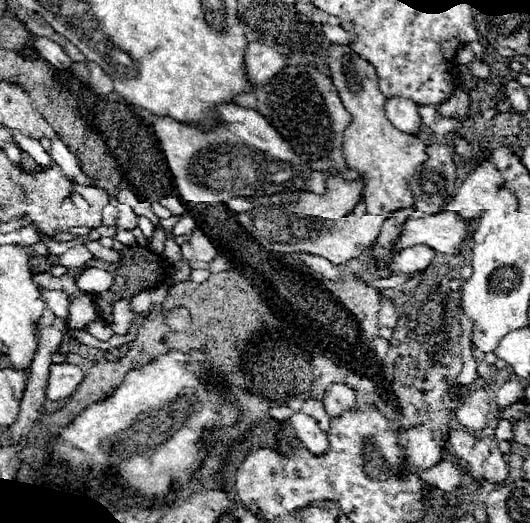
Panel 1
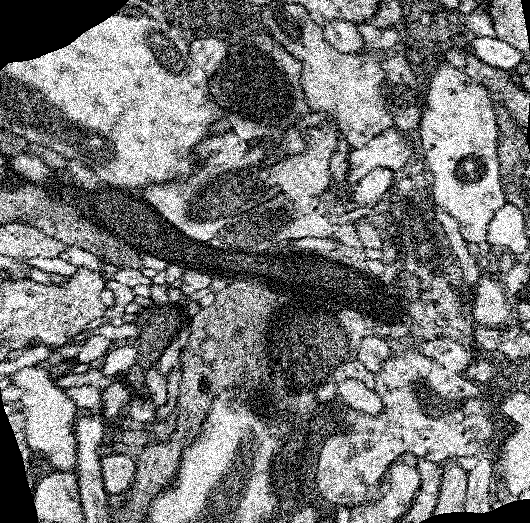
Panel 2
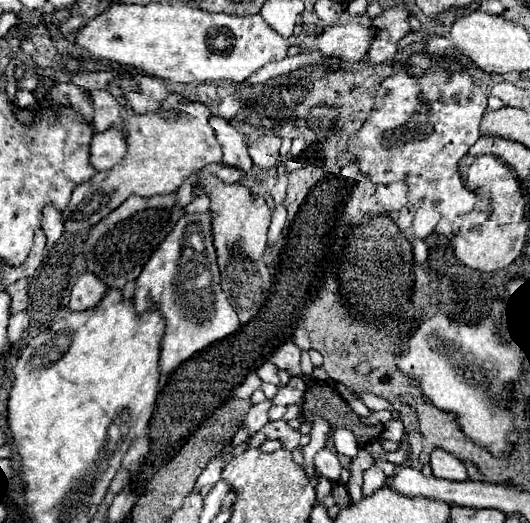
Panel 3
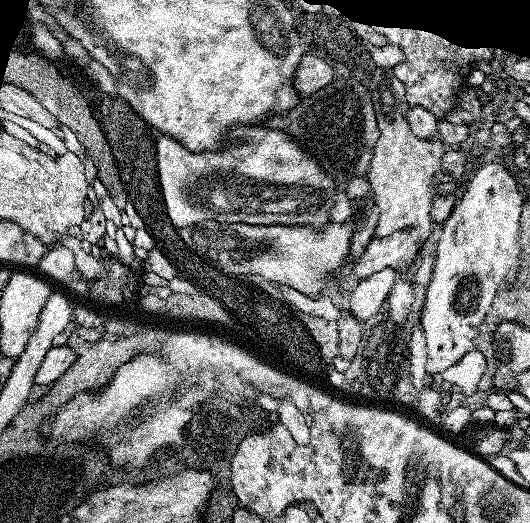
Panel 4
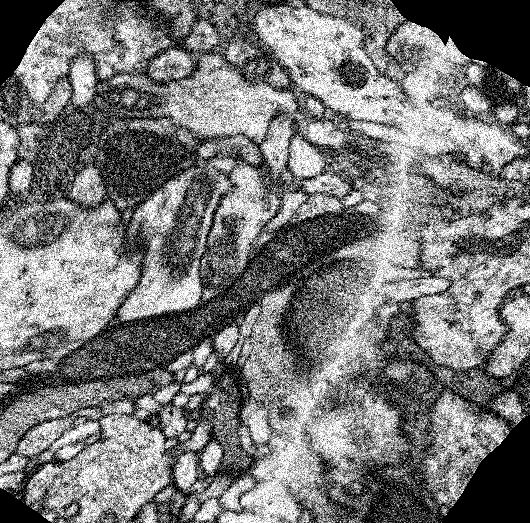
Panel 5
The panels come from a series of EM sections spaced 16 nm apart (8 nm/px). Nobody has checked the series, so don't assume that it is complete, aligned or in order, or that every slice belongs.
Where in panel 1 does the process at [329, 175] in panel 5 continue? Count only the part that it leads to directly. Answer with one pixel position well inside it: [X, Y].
[388, 313]

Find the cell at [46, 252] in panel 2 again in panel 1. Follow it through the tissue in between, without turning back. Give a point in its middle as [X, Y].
[9, 105]

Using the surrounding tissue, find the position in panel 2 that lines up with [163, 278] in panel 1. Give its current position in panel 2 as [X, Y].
[179, 321]

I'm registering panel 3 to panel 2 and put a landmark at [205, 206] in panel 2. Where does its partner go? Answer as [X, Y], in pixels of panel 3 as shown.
[198, 308]

